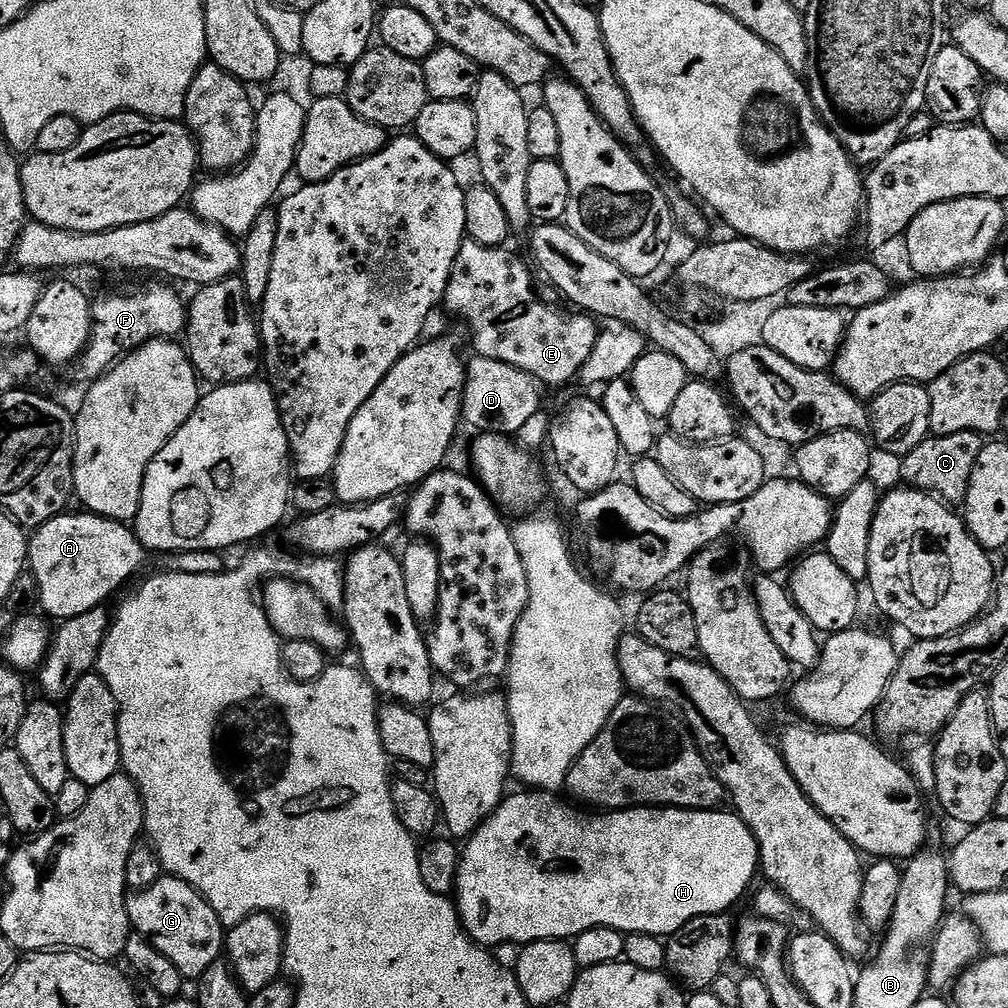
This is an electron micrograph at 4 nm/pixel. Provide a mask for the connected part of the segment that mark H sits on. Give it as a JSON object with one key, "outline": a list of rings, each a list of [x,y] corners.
{"outline":[[[520,790],[517,796],[509,795],[501,800],[491,816],[480,825],[479,830],[469,836],[462,848],[460,869],[456,879],[454,903],[460,914],[460,923],[468,933],[469,940],[475,940],[481,946],[492,944],[516,944],[523,946],[535,940],[566,940],[580,936],[591,928],[613,928],[622,933],[645,932],[651,936],[669,938],[692,919],[702,915],[727,913],[731,904],[736,904],[749,891],[751,880],[758,875],[760,868],[760,849],[752,831],[735,811],[727,810],[693,810],[691,808],[658,808],[655,806],[637,806],[608,810],[603,814],[587,816],[584,812],[575,812],[567,808],[555,795],[545,794],[539,790]]]}

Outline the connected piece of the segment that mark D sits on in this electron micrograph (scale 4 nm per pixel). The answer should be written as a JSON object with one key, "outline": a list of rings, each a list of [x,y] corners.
{"outline":[[[473,355],[471,359],[467,361],[464,373],[463,423],[477,428],[475,431],[480,434],[495,432],[497,436],[506,437],[519,434],[522,426],[526,426],[526,422],[530,422],[530,418],[534,418],[534,414],[542,411],[540,381],[534,379],[530,374],[526,374],[506,362],[498,362],[494,358]]]}

